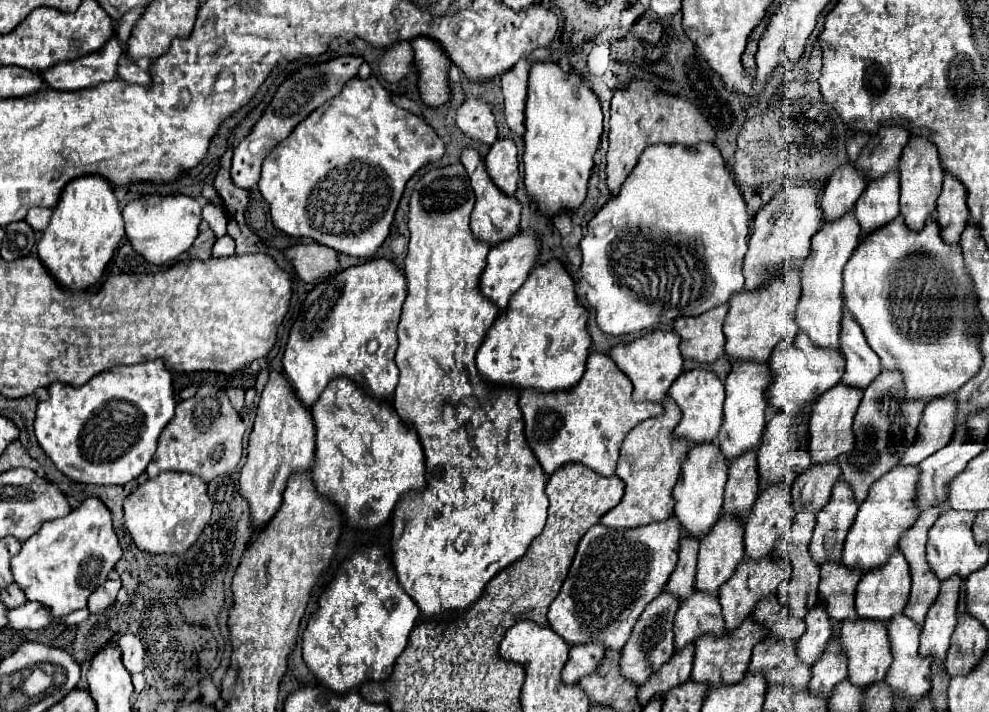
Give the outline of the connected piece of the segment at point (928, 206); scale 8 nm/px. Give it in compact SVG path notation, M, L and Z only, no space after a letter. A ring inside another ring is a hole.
M909 138L901 162L899 162L899 174L901 174L901 214L905 216L905 222L911 230L921 230L927 216L935 212L935 202L941 194L941 182L943 182L943 166L939 162L937 146L933 142L927 142L925 138Z

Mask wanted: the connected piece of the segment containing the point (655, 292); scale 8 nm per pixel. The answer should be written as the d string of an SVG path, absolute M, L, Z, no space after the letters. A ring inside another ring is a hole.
M655 144L647 146L643 154L639 156L639 164L631 170L627 180L621 184L619 194L611 196L603 208L597 210L597 214L591 218L587 224L587 234L581 240L581 252L583 252L583 262L581 262L581 274L587 282L587 300L597 312L597 324L603 332L621 336L621 334L631 334L631 332L647 332L649 328L657 328L661 324L673 322L677 316L699 316L715 306L721 306L729 302L733 292L743 290L745 278L743 278L743 258L747 252L747 242L749 242L749 214L745 206L745 198L739 192L735 180L731 178L731 172L725 166L725 160L721 152L717 150L715 144L699 144L695 148L687 148L681 144Z

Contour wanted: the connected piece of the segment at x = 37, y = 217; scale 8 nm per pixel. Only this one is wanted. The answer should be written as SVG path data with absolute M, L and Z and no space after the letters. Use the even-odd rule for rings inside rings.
M31 208L29 214L27 214L27 224L33 228L33 230L39 230L43 232L51 220L51 214L53 210L51 208Z

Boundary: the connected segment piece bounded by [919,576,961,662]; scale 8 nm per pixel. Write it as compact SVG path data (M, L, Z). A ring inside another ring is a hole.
M951 576L941 582L941 592L935 604L929 608L923 632L921 632L921 656L945 662L947 646L957 624L957 602L959 602L961 576Z

